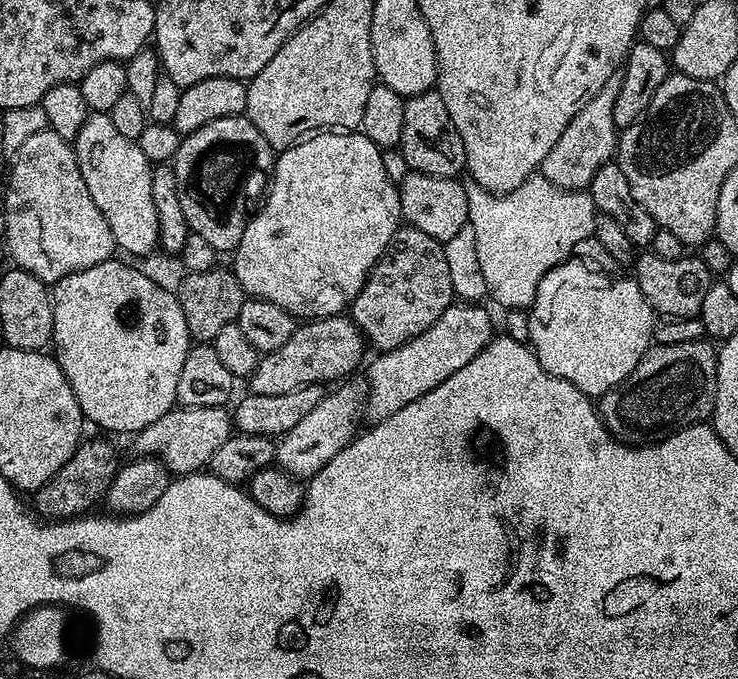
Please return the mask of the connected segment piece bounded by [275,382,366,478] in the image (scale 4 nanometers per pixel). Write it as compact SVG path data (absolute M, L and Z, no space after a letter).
M352 382L333 387L333 392L325 394L322 402L318 402L318 406L314 406L314 410L310 410L310 414L294 426L294 430L279 437L275 463L285 472L297 478L310 478L318 474L318 470L322 470L322 466L326 466L326 462L330 462L330 458L334 458L334 454L341 452L357 435L356 419L362 416L362 397L366 388L363 383L348 383Z

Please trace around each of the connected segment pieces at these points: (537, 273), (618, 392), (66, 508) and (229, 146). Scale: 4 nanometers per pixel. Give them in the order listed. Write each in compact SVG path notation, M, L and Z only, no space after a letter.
M533 174L509 192L488 192L482 186L468 182L464 184L468 199L468 223L474 230L474 242L478 245L478 263L482 265L482 275L486 278L487 299L501 304L504 310L531 309L538 282L554 266L564 263L572 256L574 246L582 238L593 235L596 230L596 203L587 191L562 189L541 174Z
M707 339L656 344L618 386L599 397L598 411L610 435L622 444L657 444L679 428L707 421L716 401L717 349Z
M85 439L74 450L70 462L50 478L34 493L34 511L40 518L79 518L91 513L96 503L103 501L108 495L108 488L114 482L118 471L116 464L116 448L108 440Z
M247 115L218 118L187 133L176 151L174 167L178 178L178 198L189 229L202 234L217 254L235 253L250 219L244 191L255 172L267 173L273 164L274 150Z

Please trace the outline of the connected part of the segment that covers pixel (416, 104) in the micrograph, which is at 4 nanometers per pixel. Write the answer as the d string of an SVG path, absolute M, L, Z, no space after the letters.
M435 90L405 99L402 114L402 138L398 147L411 171L453 178L459 177L461 175L459 172L465 171L466 154L462 146L462 138L454 122L450 122L446 102L442 102L440 93Z

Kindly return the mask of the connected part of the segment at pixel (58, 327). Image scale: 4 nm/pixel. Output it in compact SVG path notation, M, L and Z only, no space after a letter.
M113 258L57 280L51 285L50 295L54 314L51 347L87 423L89 420L108 432L135 434L171 410L190 347L186 318L173 293L171 296L146 273Z

